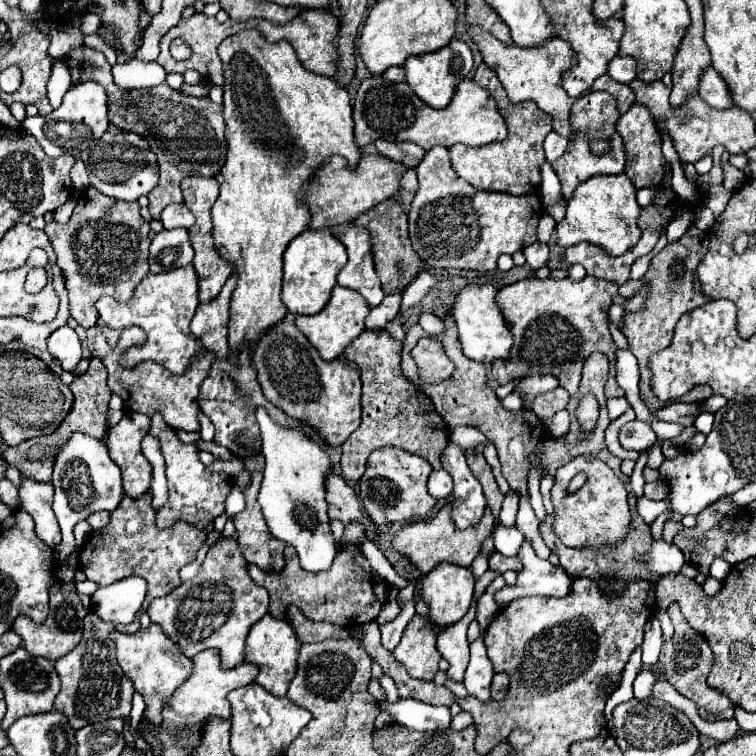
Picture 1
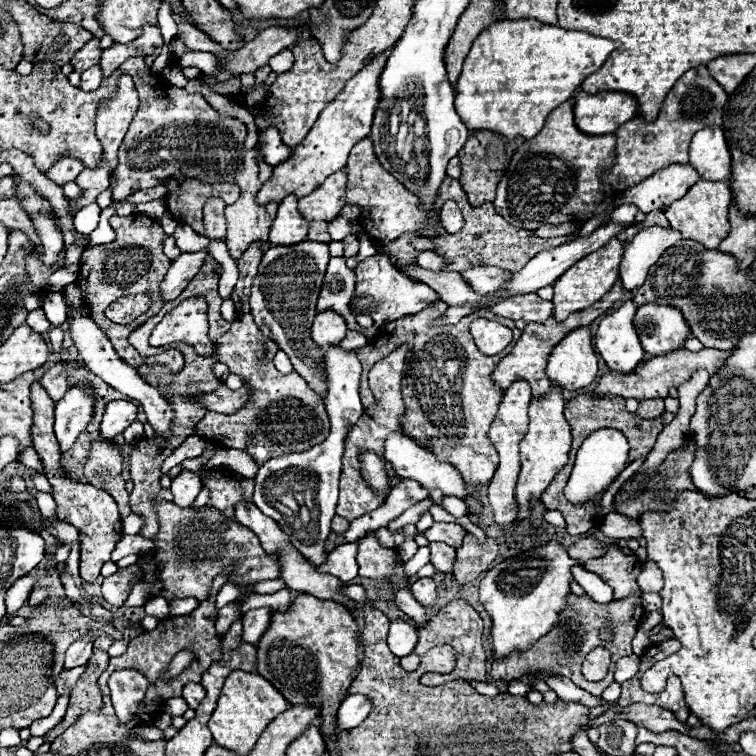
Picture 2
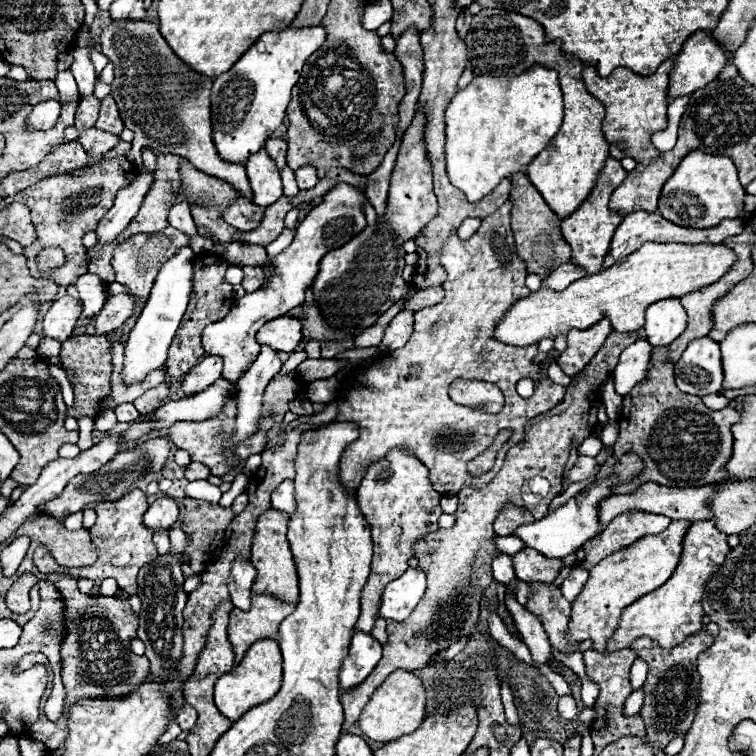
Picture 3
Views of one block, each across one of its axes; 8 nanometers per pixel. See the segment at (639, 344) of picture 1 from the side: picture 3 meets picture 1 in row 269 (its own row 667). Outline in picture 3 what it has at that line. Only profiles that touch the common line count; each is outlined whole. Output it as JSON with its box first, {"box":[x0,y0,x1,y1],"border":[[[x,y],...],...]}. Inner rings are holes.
{"box":[632,630,714,750],"border":[[[700,630],[698,636],[688,636],[682,644],[678,644],[672,650],[664,650],[648,638],[638,638],[632,644],[632,650],[636,650],[638,656],[648,662],[648,680],[644,682],[646,698],[640,714],[646,722],[648,730],[646,738],[656,740],[660,750],[664,750],[676,734],[686,734],[692,726],[700,702],[700,688],[698,688],[700,676],[696,670],[696,660],[700,652],[712,646],[712,642],[714,638],[706,630]]]}

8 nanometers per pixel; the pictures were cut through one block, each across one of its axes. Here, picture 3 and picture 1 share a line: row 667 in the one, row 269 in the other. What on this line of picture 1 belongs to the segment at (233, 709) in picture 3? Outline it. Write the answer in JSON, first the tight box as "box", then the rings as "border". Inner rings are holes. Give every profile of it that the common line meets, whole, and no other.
{"box":[212,32,360,362],"border":[[[240,32],[228,36],[220,46],[218,54],[224,66],[224,120],[228,154],[222,170],[218,172],[220,196],[212,206],[214,220],[214,244],[222,258],[234,262],[238,272],[238,284],[232,292],[228,342],[232,348],[230,360],[236,362],[236,348],[242,342],[254,344],[260,332],[276,324],[284,314],[282,302],[282,254],[290,240],[308,228],[310,212],[308,204],[300,204],[300,190],[310,182],[320,164],[332,154],[340,154],[350,166],[360,160],[360,148],[352,136],[352,104],[346,88],[334,78],[308,72],[290,42],[266,42],[266,38],[254,32]]]}

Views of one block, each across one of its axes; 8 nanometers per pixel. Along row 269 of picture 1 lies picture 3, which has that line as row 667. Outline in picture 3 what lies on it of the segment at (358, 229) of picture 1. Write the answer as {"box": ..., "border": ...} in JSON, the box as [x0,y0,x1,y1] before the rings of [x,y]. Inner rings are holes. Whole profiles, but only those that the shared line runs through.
{"box":[340,632,382,690],"border":[[[356,632],[352,636],[350,654],[344,660],[344,666],[340,670],[340,686],[344,690],[354,688],[356,684],[364,682],[368,672],[374,670],[374,666],[382,658],[382,644],[366,632]]]}

